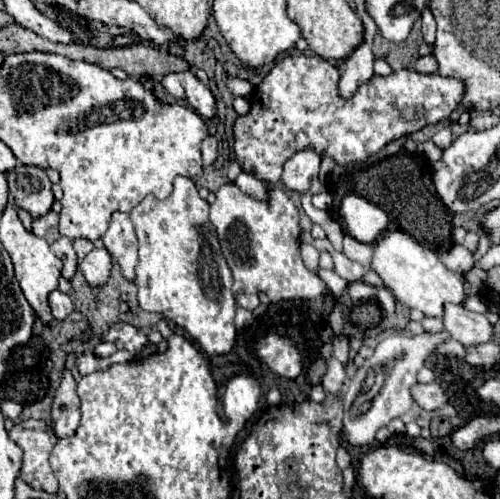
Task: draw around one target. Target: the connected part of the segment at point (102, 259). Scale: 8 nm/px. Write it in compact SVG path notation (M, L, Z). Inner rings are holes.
M94 248L90 254L86 254L86 258L78 264L78 268L84 272L88 284L92 286L100 286L108 280L110 276L110 268L112 268L112 260L110 260L110 252L106 248Z

